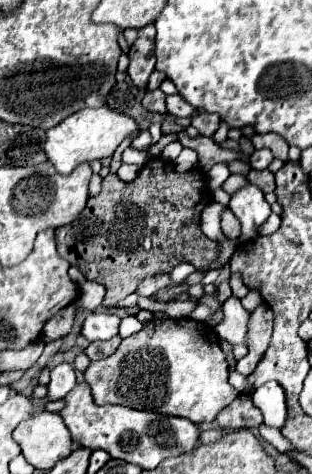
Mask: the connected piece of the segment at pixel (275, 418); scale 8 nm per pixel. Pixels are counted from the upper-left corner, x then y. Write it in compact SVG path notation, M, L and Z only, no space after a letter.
M268 381L252 393L252 401L264 417L264 425L282 431L286 423L286 395L276 381Z

